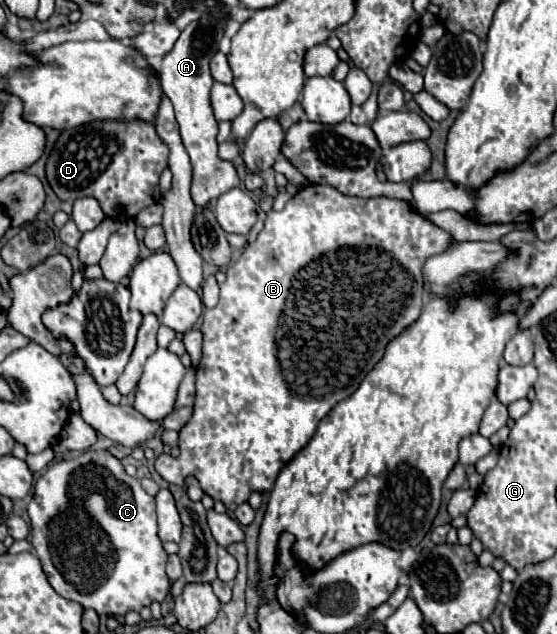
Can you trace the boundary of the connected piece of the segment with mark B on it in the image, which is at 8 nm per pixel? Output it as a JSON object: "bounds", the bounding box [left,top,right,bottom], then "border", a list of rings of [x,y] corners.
{"bounds":[155,185,451,511],"border":[[[309,185],[301,189],[295,197],[291,197],[281,211],[271,209],[255,243],[247,245],[243,255],[227,267],[227,279],[221,285],[219,303],[213,309],[205,309],[203,313],[203,357],[197,365],[197,395],[193,403],[193,417],[179,431],[181,455],[171,457],[163,453],[157,457],[155,469],[159,471],[159,475],[179,487],[183,487],[183,479],[187,475],[195,475],[201,483],[201,489],[215,501],[223,501],[227,511],[235,511],[237,505],[245,503],[251,491],[269,491],[273,487],[273,481],[277,479],[277,473],[295,457],[297,449],[303,449],[309,443],[309,437],[313,437],[319,421],[329,413],[329,409],[333,409],[333,405],[337,405],[341,399],[349,397],[363,381],[363,377],[373,369],[373,365],[383,357],[387,343],[413,321],[417,321],[425,305],[421,267],[427,257],[443,253],[449,245],[451,235],[447,231],[433,225],[429,219],[419,215],[417,209],[401,199],[349,197],[337,193],[337,189],[333,189],[331,185]]]}

